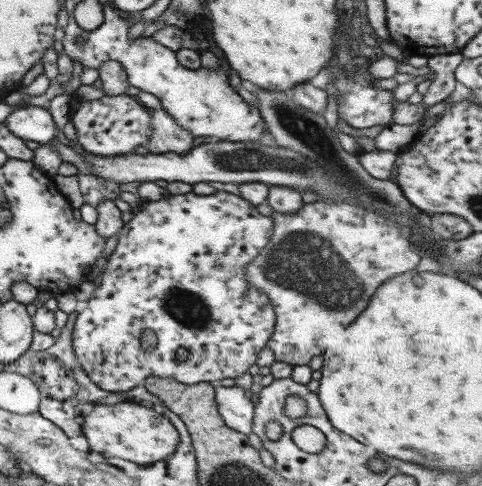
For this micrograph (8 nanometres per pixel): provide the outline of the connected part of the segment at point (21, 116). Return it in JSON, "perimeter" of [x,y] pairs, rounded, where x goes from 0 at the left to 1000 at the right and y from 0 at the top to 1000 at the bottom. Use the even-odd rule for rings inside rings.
{"perimeter":[[[58,212],[46,220],[37,216],[25,222],[8,253],[37,284],[50,290],[71,288],[85,298],[124,280],[102,224]]]}

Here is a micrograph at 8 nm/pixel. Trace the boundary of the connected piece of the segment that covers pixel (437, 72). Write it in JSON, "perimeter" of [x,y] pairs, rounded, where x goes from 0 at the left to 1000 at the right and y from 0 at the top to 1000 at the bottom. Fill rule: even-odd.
{"perimeter":[[[959,109],[888,117],[888,138],[900,148],[902,158],[884,185],[884,198],[878,200],[880,218],[898,218],[942,193],[948,167],[942,148],[963,117]]]}

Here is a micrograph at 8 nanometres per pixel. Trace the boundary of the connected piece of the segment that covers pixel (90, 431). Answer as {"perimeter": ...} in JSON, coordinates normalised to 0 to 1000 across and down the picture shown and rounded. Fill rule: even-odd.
{"perimeter":[[[270,823],[232,835],[197,835],[176,852],[170,893],[195,930],[220,942],[247,942],[307,959],[357,938],[373,914],[373,895],[349,860]]]}

